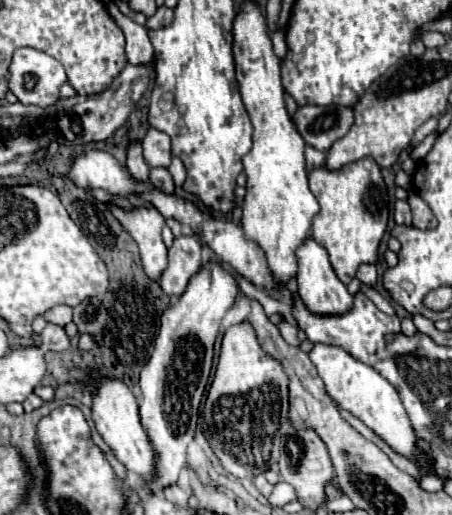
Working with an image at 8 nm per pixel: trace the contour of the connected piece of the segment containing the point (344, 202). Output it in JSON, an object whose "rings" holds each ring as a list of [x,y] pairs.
{"rings":[[[364,161],[358,163],[350,163],[338,171],[328,171],[324,167],[314,169],[310,175],[310,191],[314,191],[314,197],[320,203],[320,213],[314,217],[314,225],[312,225],[312,237],[316,243],[320,243],[322,247],[326,247],[328,255],[330,255],[330,263],[338,275],[338,279],[348,285],[354,277],[356,271],[362,263],[370,263],[376,265],[378,263],[378,247],[380,247],[380,239],[384,237],[386,225],[388,225],[388,191],[384,185],[384,179],[380,175],[380,167],[376,165],[376,161],[370,161],[370,169],[364,167]]]}

